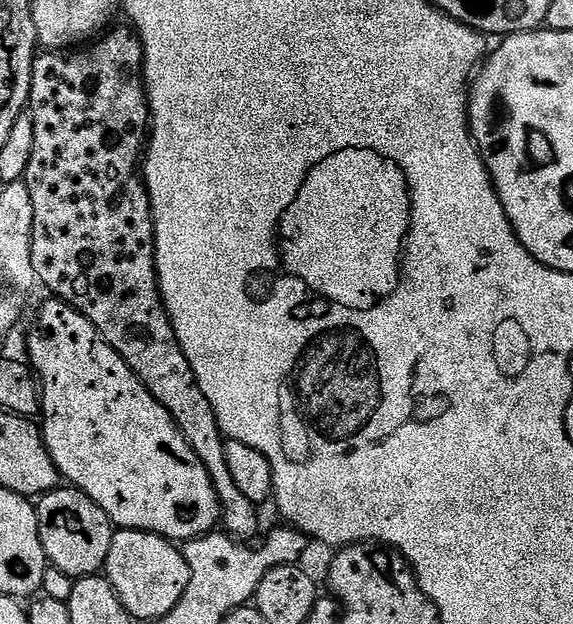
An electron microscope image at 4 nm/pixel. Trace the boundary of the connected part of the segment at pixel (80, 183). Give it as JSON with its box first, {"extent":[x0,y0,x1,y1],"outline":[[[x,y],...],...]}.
{"extent":[24,28,258,539],"outline":[[[132,28],[117,29],[114,33],[106,32],[96,43],[90,44],[84,51],[41,51],[33,59],[33,82],[29,92],[29,104],[27,112],[32,115],[35,123],[35,147],[31,147],[31,163],[27,163],[27,171],[24,181],[27,183],[27,191],[31,191],[31,207],[35,207],[35,219],[33,220],[33,234],[31,235],[31,263],[35,263],[35,275],[38,282],[50,289],[54,298],[65,302],[71,309],[78,309],[97,332],[103,335],[103,339],[129,364],[131,371],[147,387],[147,391],[160,403],[164,409],[173,416],[173,422],[179,427],[179,431],[187,439],[187,443],[199,455],[203,467],[207,467],[207,475],[211,475],[211,483],[215,487],[218,499],[221,500],[221,520],[224,532],[238,539],[253,539],[257,533],[257,509],[258,506],[235,484],[231,475],[231,467],[227,467],[227,451],[225,450],[226,436],[221,432],[215,411],[211,403],[207,403],[207,395],[199,387],[195,379],[195,371],[191,371],[191,363],[187,355],[183,355],[179,339],[175,335],[175,327],[169,318],[169,312],[165,309],[165,300],[161,297],[161,290],[157,282],[157,252],[155,251],[155,227],[153,226],[153,208],[149,191],[145,188],[143,173],[139,166],[143,161],[143,150],[147,145],[147,134],[151,129],[149,115],[149,99],[145,96],[145,52],[141,46],[141,39]]]}

